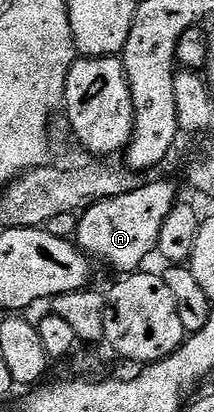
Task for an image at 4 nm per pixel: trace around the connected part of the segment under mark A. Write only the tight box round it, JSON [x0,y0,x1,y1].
[75,179,178,273]

